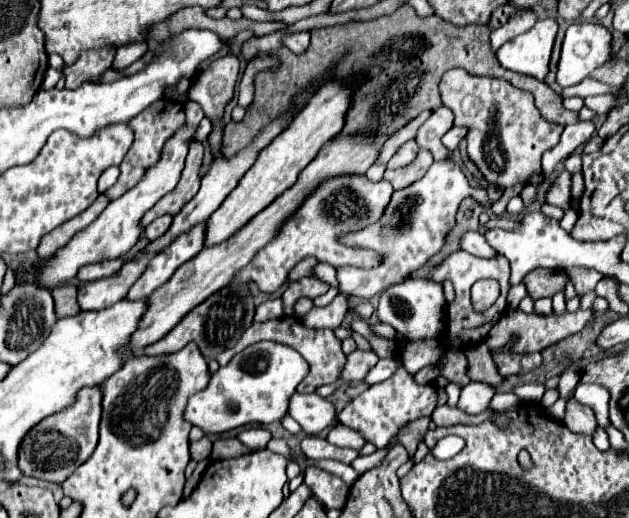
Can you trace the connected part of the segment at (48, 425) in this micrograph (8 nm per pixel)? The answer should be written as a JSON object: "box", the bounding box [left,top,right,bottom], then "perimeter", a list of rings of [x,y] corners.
{"box":[19,387,101,483],"perimeter":[[[83,387],[77,393],[77,399],[71,407],[61,409],[55,415],[39,421],[21,441],[19,445],[19,469],[25,477],[49,481],[49,483],[63,483],[73,469],[89,459],[97,445],[97,427],[101,419],[101,393],[97,387]]]}

